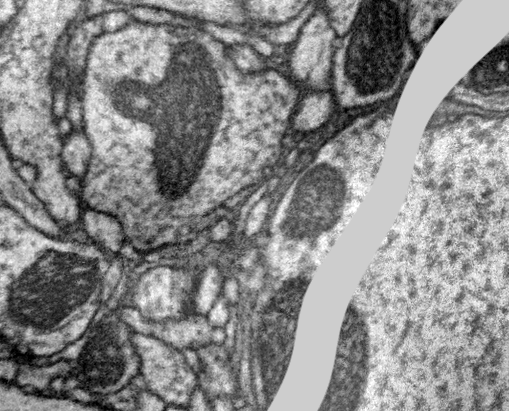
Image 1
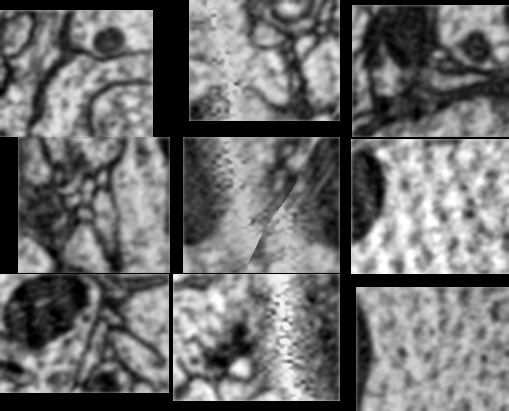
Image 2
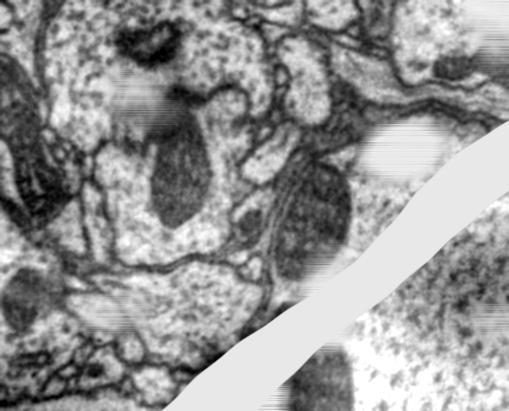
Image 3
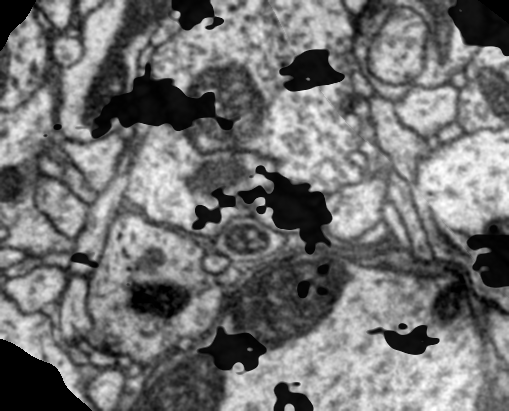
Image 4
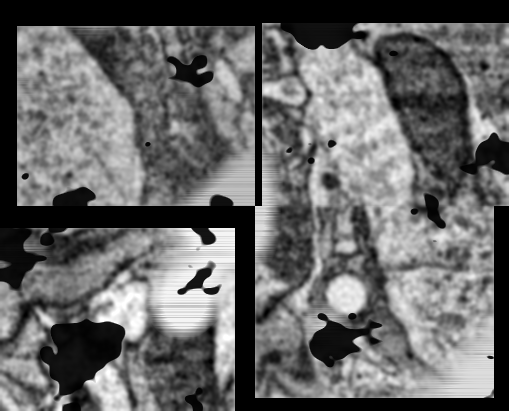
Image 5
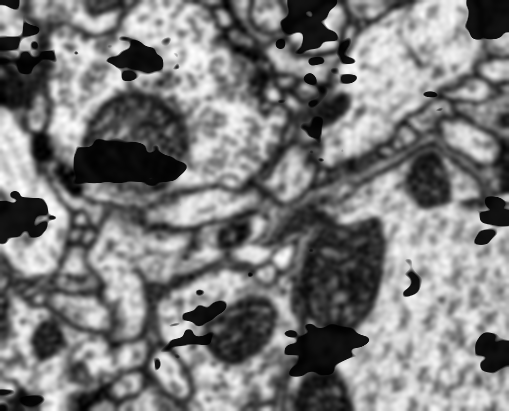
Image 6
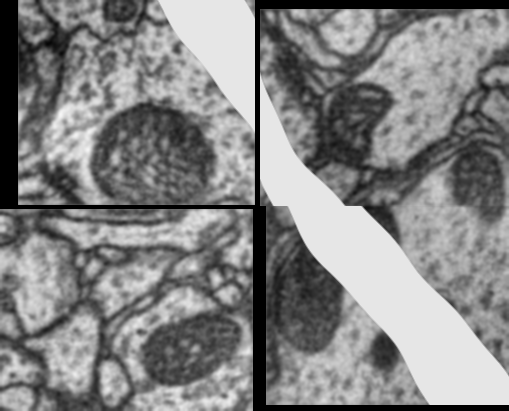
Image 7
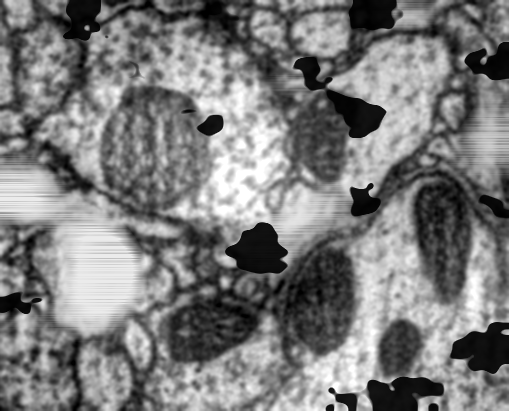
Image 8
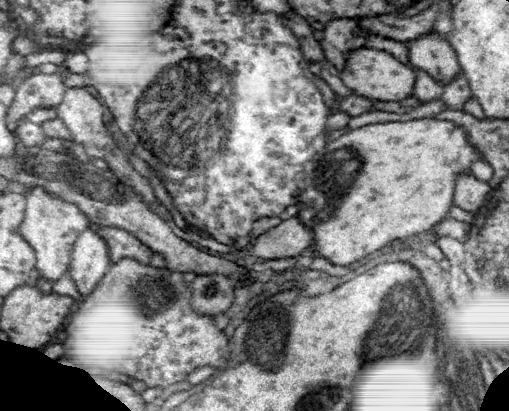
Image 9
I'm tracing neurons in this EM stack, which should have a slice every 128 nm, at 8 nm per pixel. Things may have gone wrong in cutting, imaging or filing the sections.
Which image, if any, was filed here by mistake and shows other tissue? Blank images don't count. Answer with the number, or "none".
5

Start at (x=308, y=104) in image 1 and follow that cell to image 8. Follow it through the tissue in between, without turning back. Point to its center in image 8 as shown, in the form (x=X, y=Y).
(x=88, y=207)

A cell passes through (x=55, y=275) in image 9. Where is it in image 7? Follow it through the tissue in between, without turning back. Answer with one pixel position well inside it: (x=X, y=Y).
(x=36, y=270)

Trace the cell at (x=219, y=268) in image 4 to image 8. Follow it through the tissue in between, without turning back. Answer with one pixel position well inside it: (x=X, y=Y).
(x=252, y=286)

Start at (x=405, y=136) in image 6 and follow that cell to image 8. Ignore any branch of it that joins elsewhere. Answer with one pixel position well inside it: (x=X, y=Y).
(x=438, y=146)

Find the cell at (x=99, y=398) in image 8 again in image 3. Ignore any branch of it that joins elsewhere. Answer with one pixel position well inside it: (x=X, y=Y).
(x=65, y=228)

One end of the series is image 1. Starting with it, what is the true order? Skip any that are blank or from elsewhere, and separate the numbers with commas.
1, 2, 3, 4, 6, 7, 8, 9

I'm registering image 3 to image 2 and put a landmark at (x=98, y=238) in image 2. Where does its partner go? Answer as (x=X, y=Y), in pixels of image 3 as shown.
(x=80, y=200)

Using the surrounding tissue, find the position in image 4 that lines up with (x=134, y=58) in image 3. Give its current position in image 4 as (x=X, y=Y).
(x=258, y=63)

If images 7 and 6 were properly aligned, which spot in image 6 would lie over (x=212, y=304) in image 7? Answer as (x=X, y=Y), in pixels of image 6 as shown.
(x=252, y=287)

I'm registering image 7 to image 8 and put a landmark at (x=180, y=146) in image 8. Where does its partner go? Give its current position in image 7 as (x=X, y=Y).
(x=179, y=158)

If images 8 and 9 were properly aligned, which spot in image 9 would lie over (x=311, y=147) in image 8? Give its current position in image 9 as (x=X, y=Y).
(x=331, y=178)

